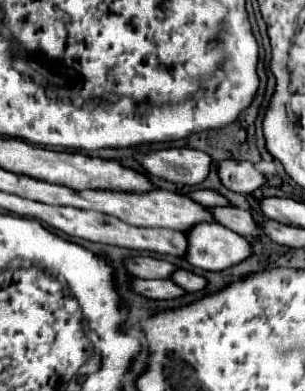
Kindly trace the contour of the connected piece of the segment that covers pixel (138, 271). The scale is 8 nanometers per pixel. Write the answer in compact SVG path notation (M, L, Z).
M154 257L128 259L126 267L134 277L140 277L140 279L170 279L172 273L178 269L176 265Z

